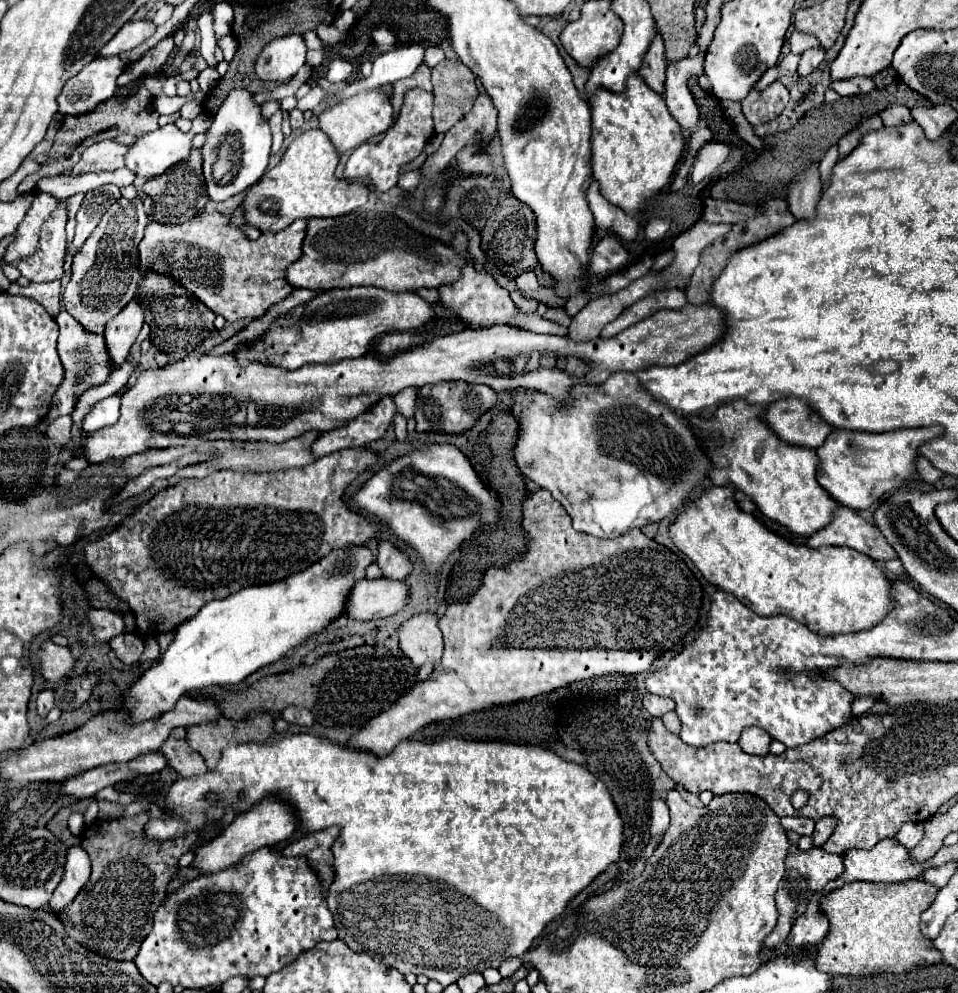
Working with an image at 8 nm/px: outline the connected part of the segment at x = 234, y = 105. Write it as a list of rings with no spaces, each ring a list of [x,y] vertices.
[[[232,89],[228,99],[214,115],[212,127],[206,131],[208,141],[202,147],[204,153],[204,181],[210,199],[226,201],[252,187],[264,173],[270,157],[272,135],[268,123],[260,117],[260,107],[252,101],[252,95],[244,89]]]

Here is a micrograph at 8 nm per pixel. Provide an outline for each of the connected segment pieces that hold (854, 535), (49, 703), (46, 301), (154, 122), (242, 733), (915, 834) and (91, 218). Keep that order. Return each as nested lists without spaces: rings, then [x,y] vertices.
[[[848,507],[834,509],[834,519],[826,529],[818,529],[808,539],[810,547],[822,545],[846,545],[876,561],[886,561],[896,557],[894,549],[888,545],[886,537],[876,525],[864,521],[856,511]]]
[[[44,689],[38,699],[36,699],[36,705],[38,705],[38,715],[40,717],[46,717],[50,709],[54,709],[54,691],[52,689]]]
[[[60,280],[43,283],[31,282],[28,287],[20,287],[18,283],[10,283],[10,287],[6,289],[6,293],[24,295],[24,297],[36,299],[52,317],[56,313],[60,313],[60,293],[62,293]]]
[[[134,83],[134,89],[138,89],[132,97],[128,97],[126,105],[118,105],[114,103],[112,99],[100,103],[94,111],[90,113],[84,113],[84,115],[68,115],[64,117],[64,123],[60,127],[60,131],[56,133],[56,139],[54,139],[54,145],[52,145],[52,151],[50,151],[50,157],[48,157],[48,163],[28,175],[20,185],[18,185],[18,193],[24,195],[24,193],[34,193],[36,191],[36,185],[42,177],[54,177],[54,175],[62,175],[62,173],[70,172],[70,169],[64,169],[64,161],[72,155],[72,149],[76,149],[76,145],[80,145],[86,137],[92,137],[96,133],[102,133],[102,131],[108,131],[108,129],[124,129],[126,127],[126,133],[134,135],[134,137],[140,137],[144,133],[152,133],[152,129],[158,129],[158,113],[152,109],[152,95],[150,91],[144,87],[144,83],[136,85]]]
[[[260,713],[252,721],[232,721],[218,719],[208,723],[198,723],[188,727],[188,743],[204,759],[212,771],[226,747],[240,743],[264,743],[274,735],[274,717],[270,713]]]
[[[906,823],[906,825],[900,829],[900,833],[896,835],[896,839],[898,839],[904,847],[914,849],[914,847],[916,847],[916,843],[920,843],[922,835],[924,835],[922,823]]]
[[[102,185],[94,191],[88,191],[78,215],[76,215],[76,235],[72,245],[68,247],[68,257],[66,257],[66,273],[70,277],[72,273],[72,257],[82,249],[86,237],[94,231],[94,227],[100,223],[100,217],[108,211],[108,207],[120,199],[120,189],[116,185]]]

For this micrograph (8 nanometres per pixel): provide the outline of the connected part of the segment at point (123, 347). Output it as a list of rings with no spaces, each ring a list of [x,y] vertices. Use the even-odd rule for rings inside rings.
[[[130,301],[120,315],[116,315],[104,331],[104,339],[106,339],[106,349],[108,355],[112,357],[112,369],[120,369],[132,343],[136,341],[140,329],[144,325],[144,313],[138,305],[138,301]]]

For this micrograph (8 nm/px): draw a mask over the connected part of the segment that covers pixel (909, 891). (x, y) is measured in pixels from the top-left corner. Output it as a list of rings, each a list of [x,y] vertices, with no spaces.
[[[922,879],[906,883],[848,883],[820,901],[830,931],[816,951],[816,969],[830,975],[908,973],[914,967],[940,963],[932,941],[920,935],[920,915],[932,905],[938,889]]]

